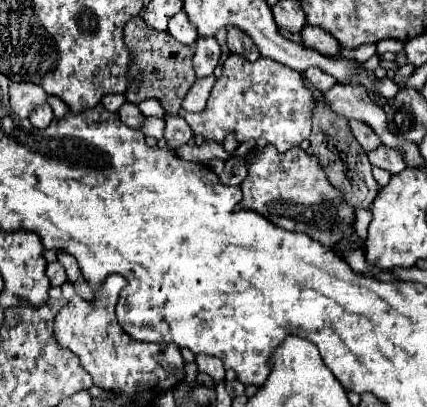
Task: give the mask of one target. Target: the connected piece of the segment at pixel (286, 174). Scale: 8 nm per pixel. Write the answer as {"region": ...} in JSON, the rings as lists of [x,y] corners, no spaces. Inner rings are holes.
{"region":[[[265,145],[255,151],[255,155],[247,161],[247,177],[241,183],[241,191],[243,201],[235,207],[235,211],[251,209],[269,219],[273,225],[311,235],[315,241],[321,241],[331,249],[341,241],[355,241],[353,247],[363,245],[363,239],[353,229],[353,207],[345,201],[345,195],[329,183],[319,159],[305,153],[301,147],[279,153],[273,145]]]}

